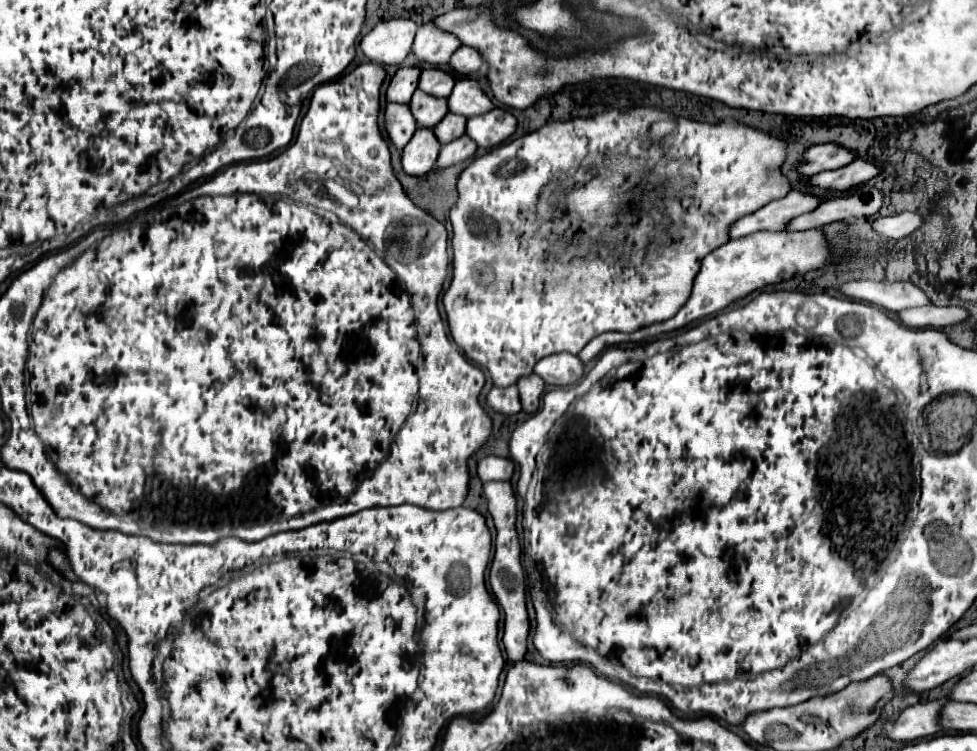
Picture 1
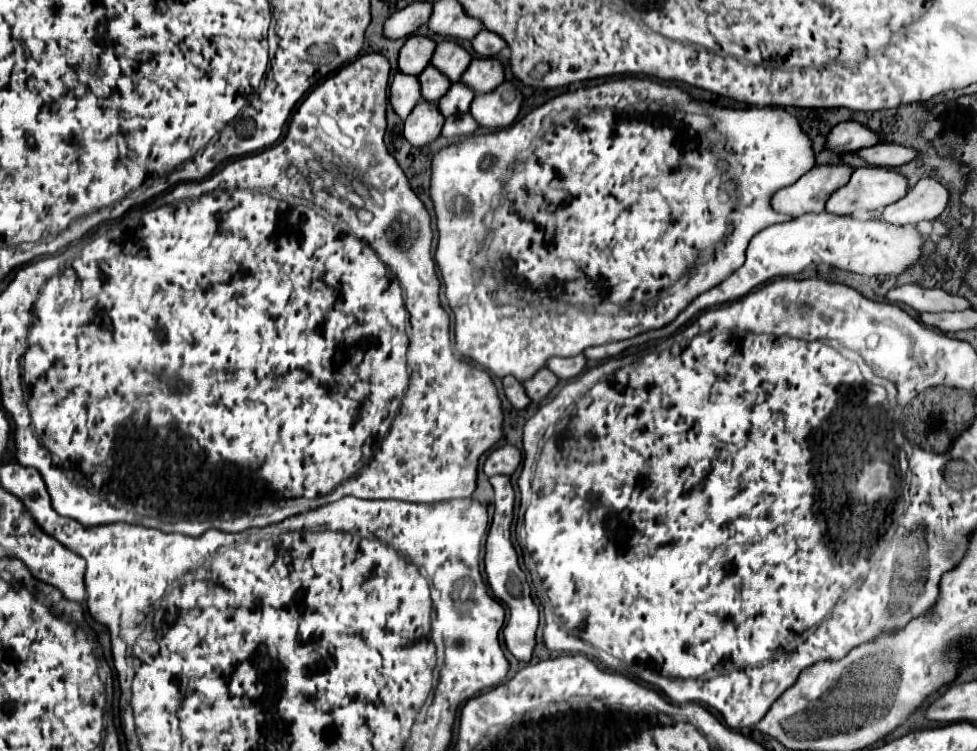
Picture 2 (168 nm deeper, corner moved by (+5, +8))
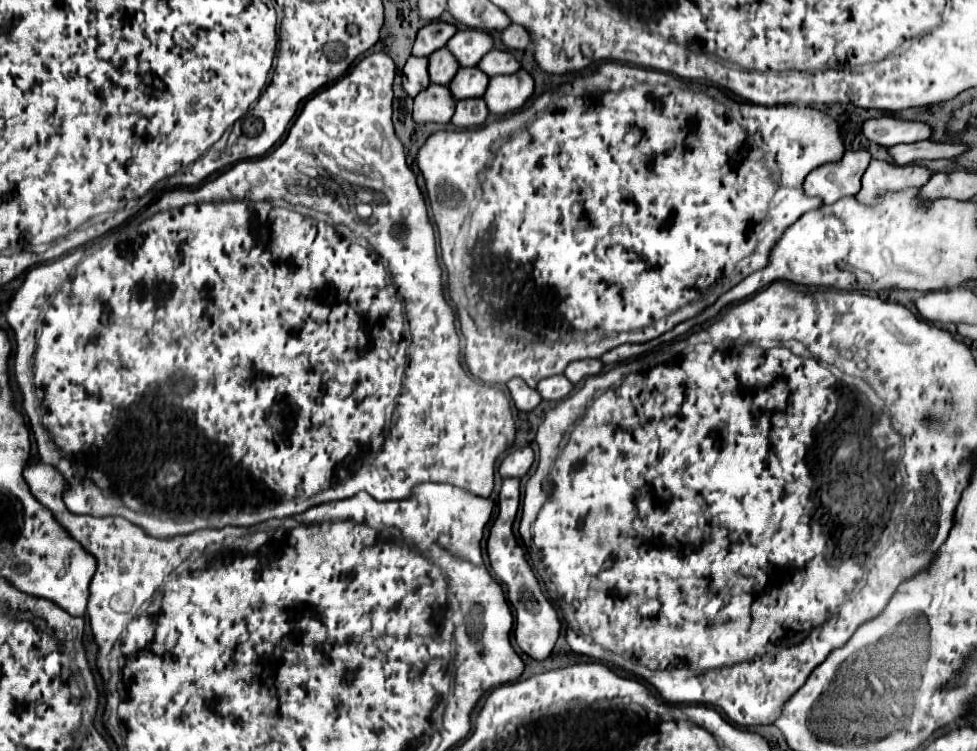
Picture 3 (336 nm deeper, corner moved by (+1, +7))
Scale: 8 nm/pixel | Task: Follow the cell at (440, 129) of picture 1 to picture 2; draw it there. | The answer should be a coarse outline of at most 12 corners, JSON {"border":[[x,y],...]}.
{"border":[[453,83],[439,99],[443,117],[465,115],[475,93]]}

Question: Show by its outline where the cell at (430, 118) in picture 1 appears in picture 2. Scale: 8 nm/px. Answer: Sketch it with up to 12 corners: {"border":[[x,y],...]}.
{"border":[[431,65],[419,75],[421,99],[437,103],[451,81]]}

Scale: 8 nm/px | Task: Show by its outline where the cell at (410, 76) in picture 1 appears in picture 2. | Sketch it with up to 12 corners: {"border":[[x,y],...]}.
{"border":[[411,35],[399,51],[399,73],[421,75],[435,43]]}

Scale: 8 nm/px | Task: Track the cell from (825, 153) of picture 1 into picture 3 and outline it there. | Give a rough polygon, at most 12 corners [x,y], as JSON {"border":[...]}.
{"border":[[891,116],[867,120],[863,134],[881,146],[927,140],[925,122]]}

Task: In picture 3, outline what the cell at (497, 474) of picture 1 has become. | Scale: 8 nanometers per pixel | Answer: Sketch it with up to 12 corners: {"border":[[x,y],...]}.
{"border":[[531,446],[511,452],[499,466],[503,478],[521,478],[533,464]]}

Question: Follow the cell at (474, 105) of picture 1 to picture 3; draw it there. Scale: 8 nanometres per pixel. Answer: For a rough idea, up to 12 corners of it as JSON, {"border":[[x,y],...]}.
{"border":[[493,48],[479,68],[491,78],[513,74],[521,62],[509,50]]}

